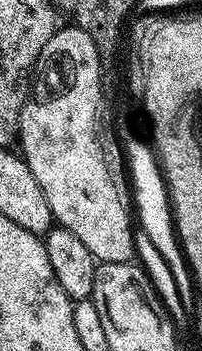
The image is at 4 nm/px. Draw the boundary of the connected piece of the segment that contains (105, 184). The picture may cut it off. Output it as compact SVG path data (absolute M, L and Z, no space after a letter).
M83 25L60 26L53 37L45 41L45 49L41 49L41 57L35 63L29 97L21 109L17 143L18 146L23 146L21 158L29 165L33 177L37 177L37 185L41 185L45 201L49 201L52 220L58 226L69 229L69 233L75 234L99 263L130 263L136 258L133 219L132 216L131 219L127 216L127 207L111 176L107 155L99 144L101 117L95 112L95 107L98 106L100 79L98 49L88 28Z

